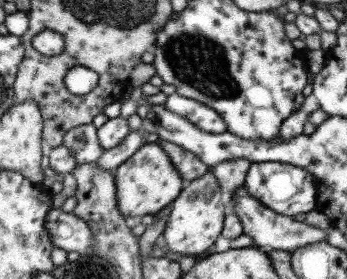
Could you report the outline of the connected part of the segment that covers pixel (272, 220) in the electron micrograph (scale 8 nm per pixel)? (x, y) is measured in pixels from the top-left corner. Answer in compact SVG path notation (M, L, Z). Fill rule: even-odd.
M244 182L243 185L237 185L233 189L232 212L235 213L235 217L241 222L241 227L243 228L242 234L249 236L254 242L253 246L256 248L268 248L292 253L296 248L301 248L301 246L305 246L306 244L325 240L323 229L311 227L302 222L297 222L297 220L294 221L289 216L275 214L274 210L261 204L248 193Z

